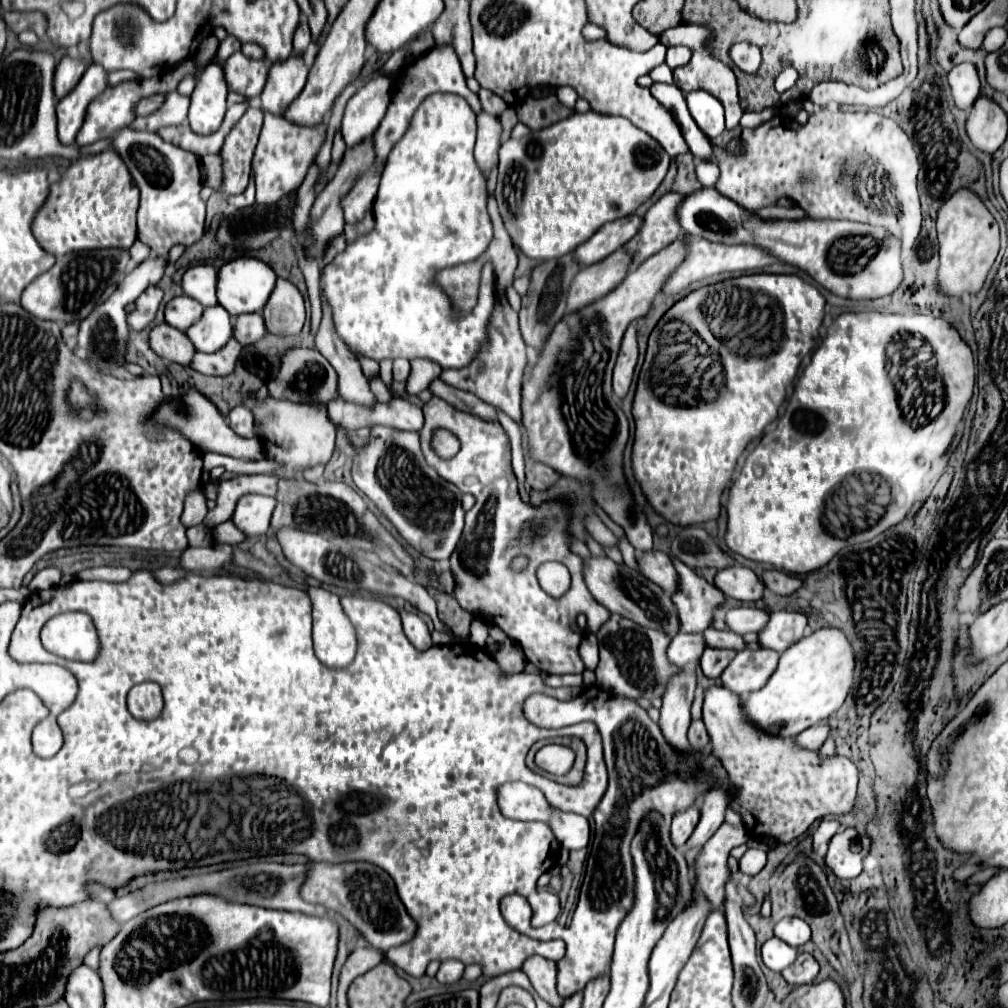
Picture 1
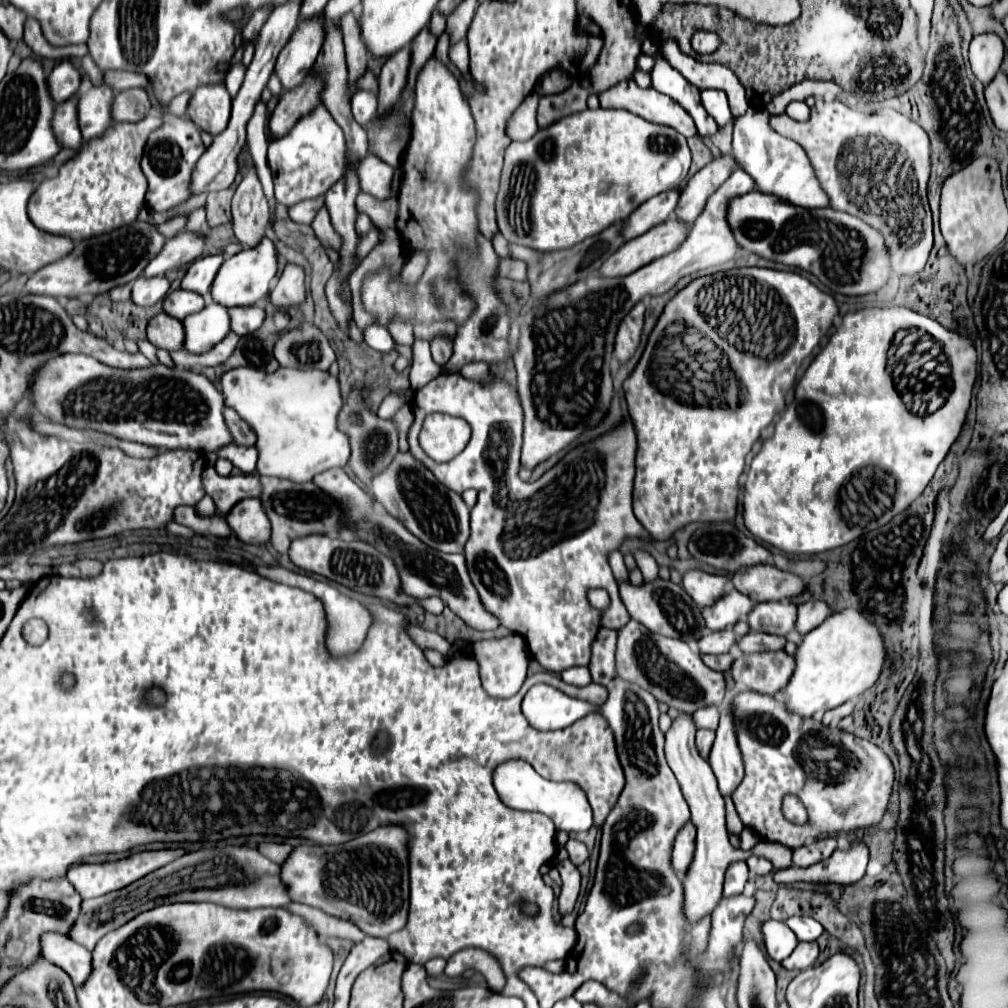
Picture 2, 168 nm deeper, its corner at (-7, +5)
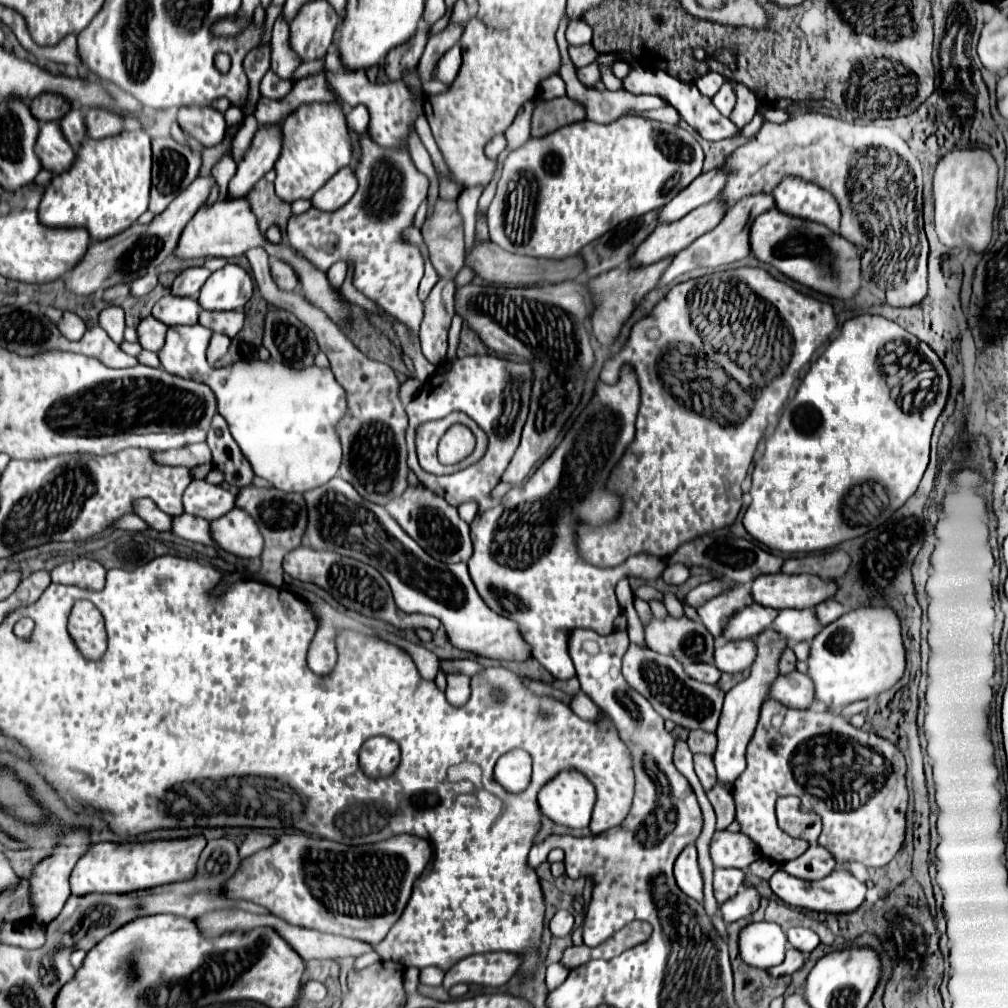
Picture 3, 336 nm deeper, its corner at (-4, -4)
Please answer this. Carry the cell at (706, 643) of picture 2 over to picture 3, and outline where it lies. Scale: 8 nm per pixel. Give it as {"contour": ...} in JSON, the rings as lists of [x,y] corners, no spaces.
{"contour":[[[752,639],[726,641],[724,645],[714,649],[712,663],[724,673],[738,673],[738,671],[750,667],[754,657],[756,657],[756,651],[754,651]]]}

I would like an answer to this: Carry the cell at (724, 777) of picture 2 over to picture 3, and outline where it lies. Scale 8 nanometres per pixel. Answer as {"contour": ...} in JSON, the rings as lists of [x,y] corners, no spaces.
{"contour":[[[770,627],[766,631],[762,631],[760,635],[754,637],[756,643],[756,659],[752,663],[752,673],[746,681],[738,683],[736,687],[732,687],[726,693],[724,699],[724,709],[718,721],[718,729],[716,729],[716,737],[718,737],[718,747],[714,751],[714,765],[716,765],[716,773],[718,773],[718,781],[732,785],[738,775],[746,769],[746,745],[748,739],[752,737],[752,731],[756,729],[756,719],[760,713],[760,703],[768,697],[768,683],[772,683],[772,677],[778,675],[776,671],[776,659],[780,657],[780,651],[784,651],[784,647],[788,645],[786,639],[780,639],[780,635],[776,635],[776,631],[772,631]]]}

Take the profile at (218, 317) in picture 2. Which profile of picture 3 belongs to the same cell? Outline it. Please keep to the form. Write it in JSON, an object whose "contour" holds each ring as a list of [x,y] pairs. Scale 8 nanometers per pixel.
{"contour":[[[200,323],[170,327],[166,345],[158,353],[162,367],[172,375],[200,381],[214,391],[218,413],[226,419],[252,471],[270,481],[276,489],[302,493],[336,477],[342,449],[334,425],[346,411],[346,397],[332,371],[320,367],[292,371],[286,367],[284,373],[284,365],[272,359],[216,369],[206,363],[206,349],[212,335],[212,329]]]}

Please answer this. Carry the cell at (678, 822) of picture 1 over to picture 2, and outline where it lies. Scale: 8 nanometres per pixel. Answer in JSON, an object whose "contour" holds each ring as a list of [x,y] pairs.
{"contour":[[[691,822],[685,824],[685,828],[681,828],[681,832],[677,834],[675,840],[675,848],[673,848],[673,868],[681,874],[687,872],[687,866],[691,864],[695,852],[695,826]]]}

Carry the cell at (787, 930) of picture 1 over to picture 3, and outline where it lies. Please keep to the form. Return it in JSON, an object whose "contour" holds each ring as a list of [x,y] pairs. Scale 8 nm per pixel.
{"contour":[[[792,927],[786,935],[788,935],[790,945],[796,947],[798,951],[804,951],[804,953],[810,953],[820,943],[818,935],[812,929],[804,929],[804,927]]]}

